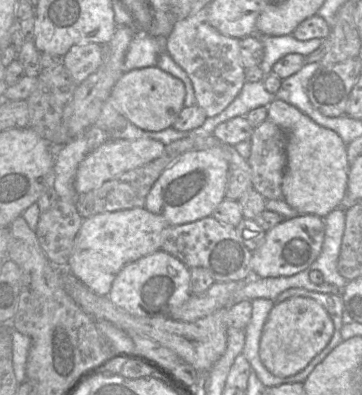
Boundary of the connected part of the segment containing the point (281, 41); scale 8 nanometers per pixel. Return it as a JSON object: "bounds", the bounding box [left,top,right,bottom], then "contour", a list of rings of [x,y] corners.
{"bounds":[251,33,323,76],"contour":[[[255,33],[251,36],[257,37],[264,46],[264,58],[260,68],[264,76],[272,73],[273,65],[290,53],[298,53],[303,56],[312,54],[323,43],[323,39],[310,39],[299,41],[292,35],[268,36]]]}

